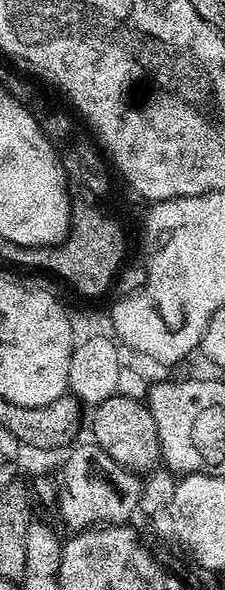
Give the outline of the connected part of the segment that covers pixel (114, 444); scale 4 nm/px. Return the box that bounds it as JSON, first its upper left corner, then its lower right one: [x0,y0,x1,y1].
[89,395,161,475]

